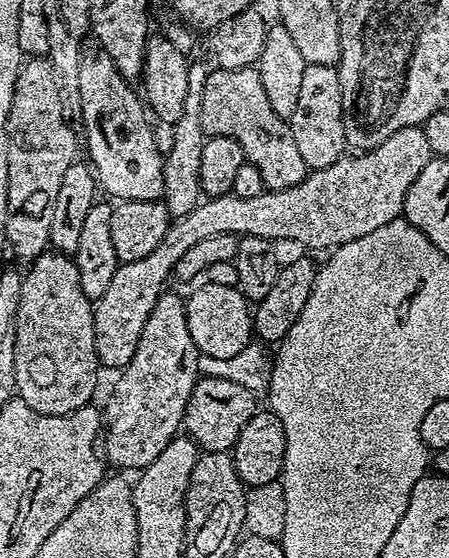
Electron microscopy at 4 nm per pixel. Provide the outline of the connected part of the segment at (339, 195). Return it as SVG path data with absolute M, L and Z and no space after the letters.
M405 126L400 132L392 132L384 144L361 152L350 152L336 160L336 164L328 164L328 168L310 170L306 178L287 190L267 190L260 196L252 196L244 200L233 192L221 194L218 198L206 198L186 218L173 221L160 244L148 252L148 256L140 256L140 260L119 262L116 276L108 283L104 296L93 303L94 327L96 328L96 356L103 367L118 366L125 368L136 352L136 344L140 344L140 332L144 332L144 324L148 324L148 316L152 316L152 308L156 308L156 300L163 294L170 274L177 271L180 256L200 244L200 240L208 240L221 234L239 236L260 236L269 238L275 244L282 242L299 242L310 250L333 251L335 246L343 246L352 240L360 240L360 236L368 236L368 232L376 232L376 228L384 228L384 224L394 222L403 217L404 200L408 196L408 188L416 184L416 176L424 172L432 155L428 148L428 136L424 136L421 126Z

